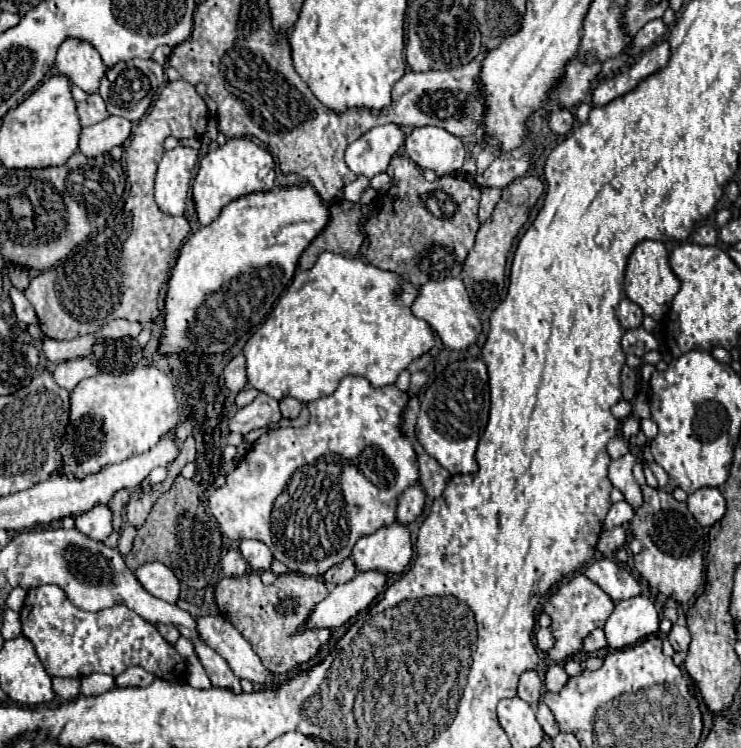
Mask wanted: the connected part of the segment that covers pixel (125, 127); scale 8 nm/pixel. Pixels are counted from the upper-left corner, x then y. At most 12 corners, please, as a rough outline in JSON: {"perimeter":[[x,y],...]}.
{"perimeter":[[110,115],[82,129],[80,151],[98,157],[130,137],[132,123]]}

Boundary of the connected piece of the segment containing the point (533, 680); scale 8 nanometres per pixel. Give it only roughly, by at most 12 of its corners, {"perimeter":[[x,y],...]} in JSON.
{"perimeter":[[536,671],[520,677],[518,697],[536,707],[544,683]]}

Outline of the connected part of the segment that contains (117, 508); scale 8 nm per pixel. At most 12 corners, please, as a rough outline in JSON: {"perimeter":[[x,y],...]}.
{"perimeter":[[120,491],[108,501],[114,513],[114,531],[122,527],[124,508],[132,492]]}

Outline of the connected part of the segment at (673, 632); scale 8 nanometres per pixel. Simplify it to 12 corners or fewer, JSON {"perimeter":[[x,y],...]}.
{"perimeter":[[674,623],[668,641],[674,651],[688,651],[690,631]]}

